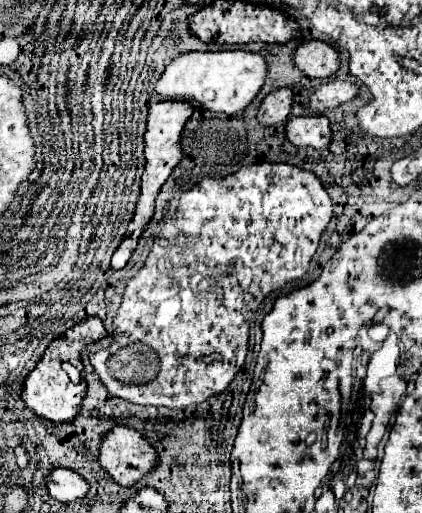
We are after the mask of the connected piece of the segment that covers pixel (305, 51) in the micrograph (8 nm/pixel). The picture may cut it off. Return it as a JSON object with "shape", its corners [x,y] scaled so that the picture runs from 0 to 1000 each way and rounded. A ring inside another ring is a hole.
{"shape":[[[754,78],[716,82],[692,101],[692,117],[735,152],[773,152],[801,136],[796,97],[782,86]]]}

